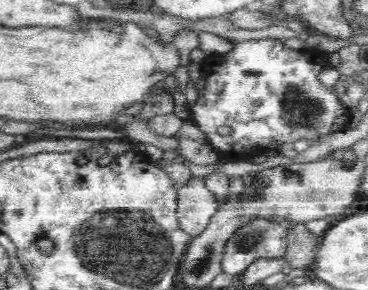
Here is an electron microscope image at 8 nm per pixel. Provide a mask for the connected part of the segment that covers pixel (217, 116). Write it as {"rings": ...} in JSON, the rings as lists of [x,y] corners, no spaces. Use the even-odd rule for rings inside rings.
{"rings":[[[267,37],[266,39],[245,39],[239,43],[230,42],[230,48],[219,55],[209,54],[207,65],[201,67],[203,73],[203,87],[198,98],[190,105],[191,121],[199,127],[202,133],[209,138],[209,142],[219,153],[219,157],[237,161],[243,160],[252,152],[260,151],[261,145],[267,139],[283,139],[295,141],[305,137],[310,141],[321,136],[346,130],[349,126],[350,112],[343,107],[339,99],[332,94],[332,88],[323,86],[317,79],[318,73],[324,69],[323,57],[313,51],[303,53],[290,49],[284,39]],[[228,125],[232,128],[231,134],[219,134],[219,127]]]}

